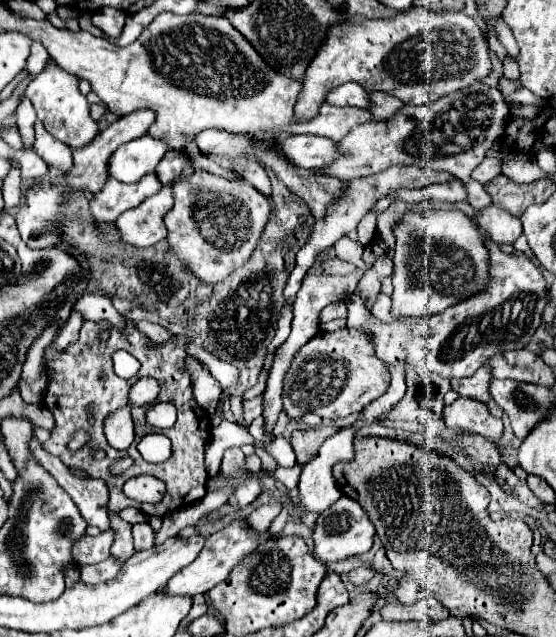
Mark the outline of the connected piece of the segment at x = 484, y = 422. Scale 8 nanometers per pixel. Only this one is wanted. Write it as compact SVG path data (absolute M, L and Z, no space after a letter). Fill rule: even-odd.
M457 398L451 406L445 406L443 420L447 428L455 434L477 434L489 442L499 442L503 436L503 422L489 414L489 408L483 402L473 398Z

